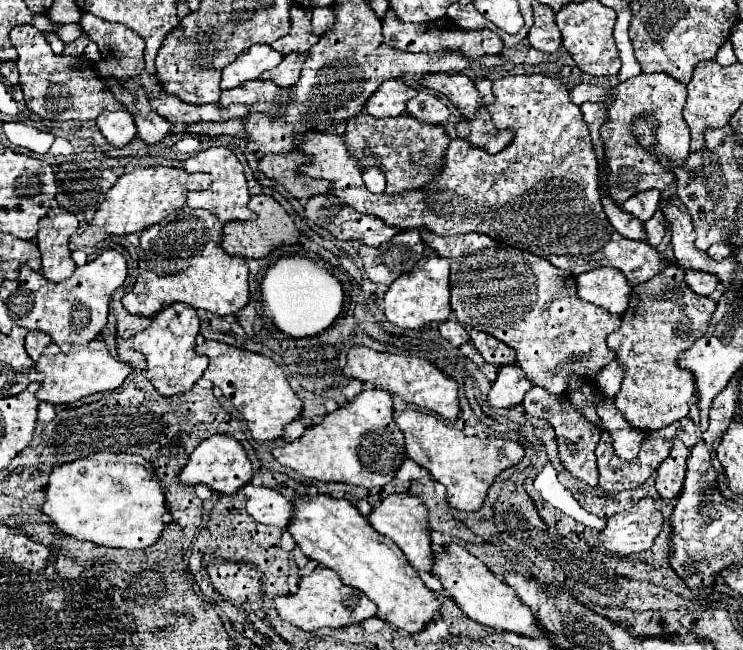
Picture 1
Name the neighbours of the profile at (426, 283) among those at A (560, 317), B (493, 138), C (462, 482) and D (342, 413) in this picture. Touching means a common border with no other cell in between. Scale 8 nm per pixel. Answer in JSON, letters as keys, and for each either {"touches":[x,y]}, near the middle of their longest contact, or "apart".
{"A":{"touches":[448,277]},"B":"apart","C":"apart","D":"apart"}

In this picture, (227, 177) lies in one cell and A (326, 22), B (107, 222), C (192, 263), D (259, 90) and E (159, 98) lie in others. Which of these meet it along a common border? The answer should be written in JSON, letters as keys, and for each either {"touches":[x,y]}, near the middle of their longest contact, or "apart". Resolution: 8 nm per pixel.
{"A":"apart","B":{"touches":[197,190]},"C":{"touches":[207,211]},"D":"apart","E":"apart"}

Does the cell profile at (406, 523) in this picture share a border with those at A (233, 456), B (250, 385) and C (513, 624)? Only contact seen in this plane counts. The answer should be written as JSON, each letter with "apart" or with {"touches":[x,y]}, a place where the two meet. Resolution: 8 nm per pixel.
{"A":"apart","B":"apart","C":{"touches":[432,563]}}

